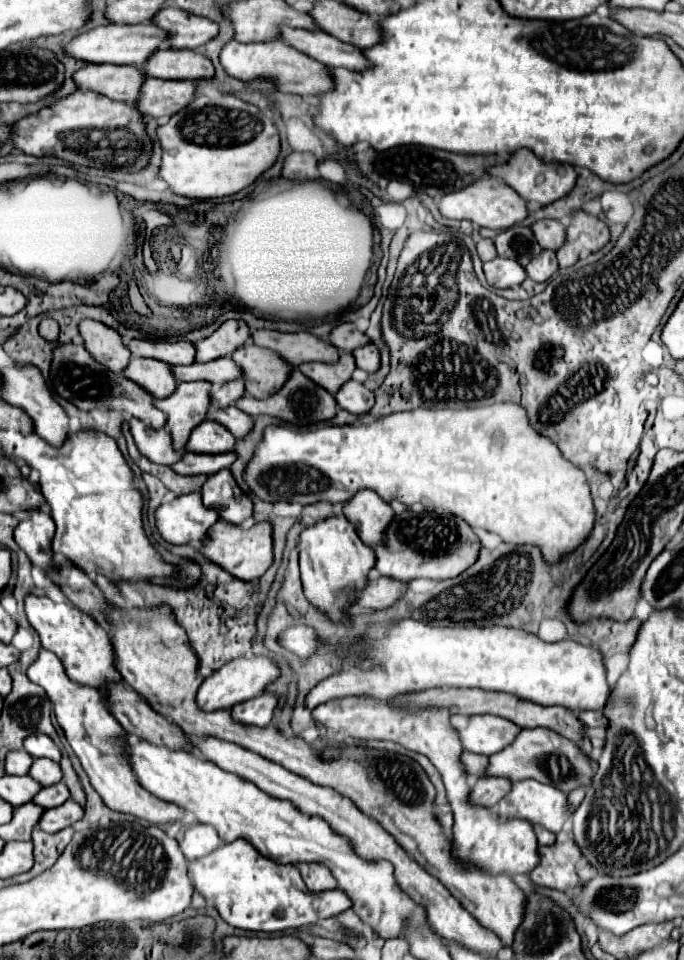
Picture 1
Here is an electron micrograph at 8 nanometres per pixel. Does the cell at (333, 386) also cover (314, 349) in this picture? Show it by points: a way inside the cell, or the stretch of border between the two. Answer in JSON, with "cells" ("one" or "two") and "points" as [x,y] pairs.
{"cells":"two","points":[[297,367],[300,366],[300,364],[306,362],[327,362],[328,364],[335,364],[340,359],[342,352]]}

